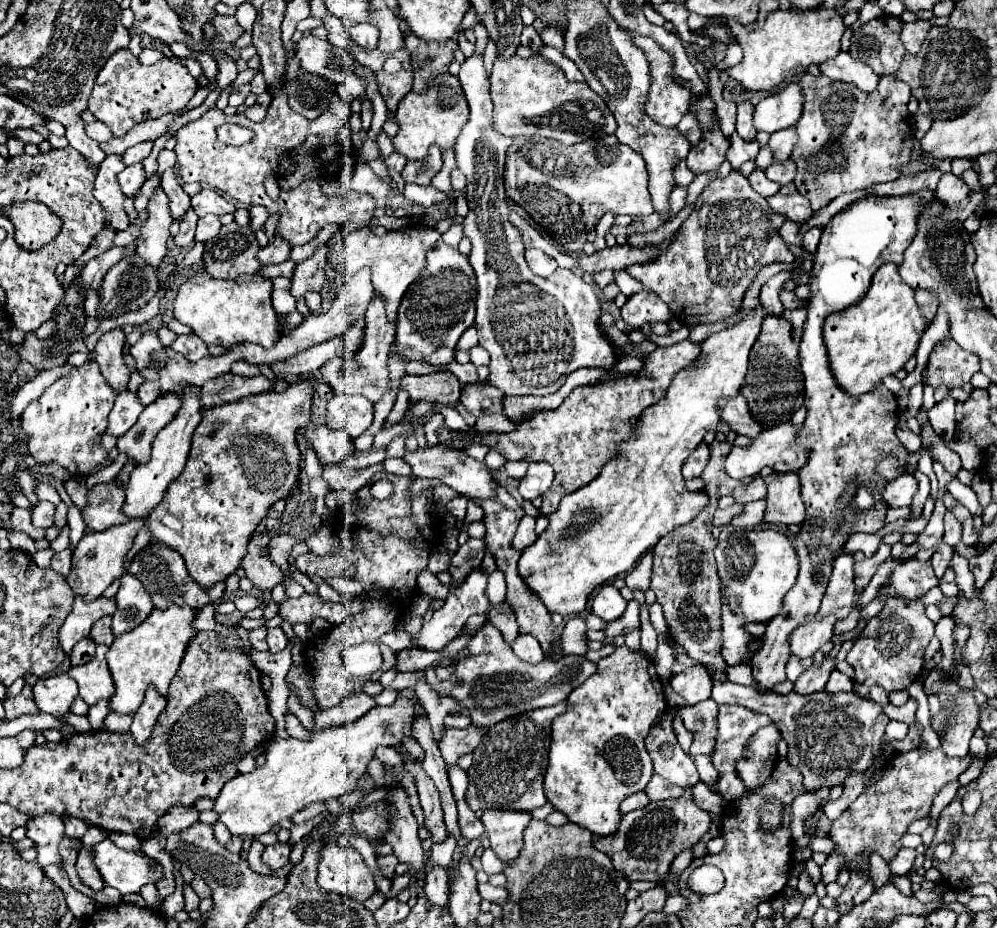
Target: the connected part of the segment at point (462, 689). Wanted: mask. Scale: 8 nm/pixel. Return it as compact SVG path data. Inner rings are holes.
M486 622L480 632L468 642L468 656L458 662L456 676L460 684L430 680L438 694L448 694L460 700L468 708L468 718L476 728L488 728L494 722L506 720L508 716L516 716L528 712L528 708L544 708L554 706L564 700L578 684L582 684L592 672L596 672L596 664L586 660L584 656L562 656L560 660L542 660L540 664L522 662L510 648L510 644L502 638L502 632ZM550 676L568 676L566 682L550 682Z

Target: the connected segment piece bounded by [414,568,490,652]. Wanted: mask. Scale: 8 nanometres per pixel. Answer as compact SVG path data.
M476 568L476 570L472 570L466 576L466 580L460 586L450 588L446 604L438 612L434 612L434 616L432 616L430 622L426 622L422 626L422 630L418 632L414 644L420 646L420 648L424 648L424 650L434 650L434 652L442 650L450 640L454 640L458 636L458 632L462 630L462 626L468 620L468 616L478 614L478 612L486 612L488 606L490 606L488 598L486 598L486 592L484 592L486 590L486 580L488 580L488 576L482 572L482 568Z

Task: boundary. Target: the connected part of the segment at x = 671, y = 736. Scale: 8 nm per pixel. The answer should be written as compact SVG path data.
M668 714L658 718L644 738L646 750L654 762L654 772L676 786L694 786L698 782L698 770L694 760L680 748L670 722L672 718Z

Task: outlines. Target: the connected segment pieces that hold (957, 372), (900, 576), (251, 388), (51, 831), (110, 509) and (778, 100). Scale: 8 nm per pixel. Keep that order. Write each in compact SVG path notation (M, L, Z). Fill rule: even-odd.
M946 340L930 354L926 378L934 388L962 388L978 370L980 360L976 358L976 354L968 354L954 340Z
M910 560L910 564L900 564L892 574L892 586L880 588L878 594L884 596L904 596L906 600L916 600L918 596L924 596L928 590L938 586L938 578L932 572L932 566L928 562Z
M224 374L224 376L216 376L208 382L204 382L200 388L202 388L202 392L200 392L202 408L214 408L224 402L234 402L234 400L240 400L250 394L272 390L272 382L264 376L242 378L242 376L234 376L234 374Z
M44 814L44 816L34 816L26 824L26 836L36 842L38 850L38 864L48 866L48 864L60 864L60 854L58 854L58 844L64 838L64 822L56 814Z
M116 482L94 486L88 492L88 506L84 508L82 516L88 528L100 532L110 526L118 526L126 520L124 512L124 488Z
M790 82L780 92L762 98L754 112L754 128L758 132L778 132L790 128L802 116L804 94L798 82Z

